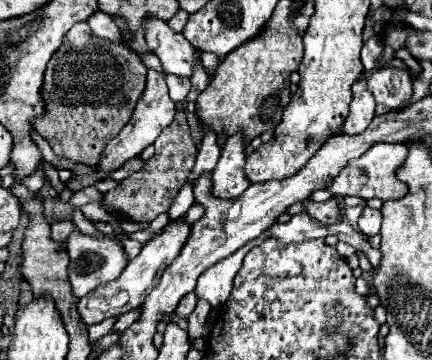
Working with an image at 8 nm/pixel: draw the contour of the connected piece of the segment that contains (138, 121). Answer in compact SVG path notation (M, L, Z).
M149 69L147 71L147 87L143 91L143 97L139 99L137 107L135 107L135 113L131 117L131 121L123 127L123 131L105 147L103 151L103 157L99 161L99 173L97 175L83 175L83 177L73 177L69 181L69 189L77 191L81 187L87 187L87 185L93 185L95 181L99 179L105 179L105 175L113 169L119 169L125 161L137 157L147 145L151 145L163 129L167 129L167 125L171 125L171 121L175 119L175 113L177 113L177 107L175 103L171 101L169 97L169 91L167 91L167 85L165 85L165 73L161 71L155 71L155 69Z

